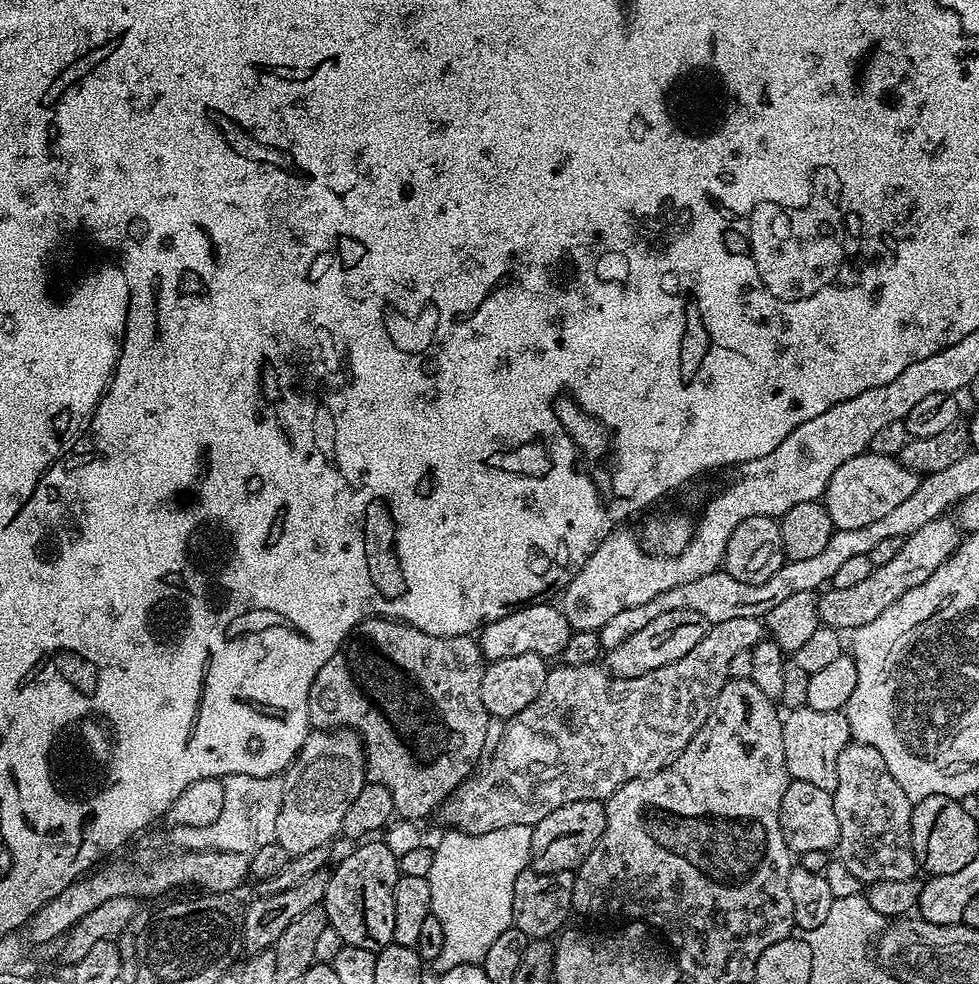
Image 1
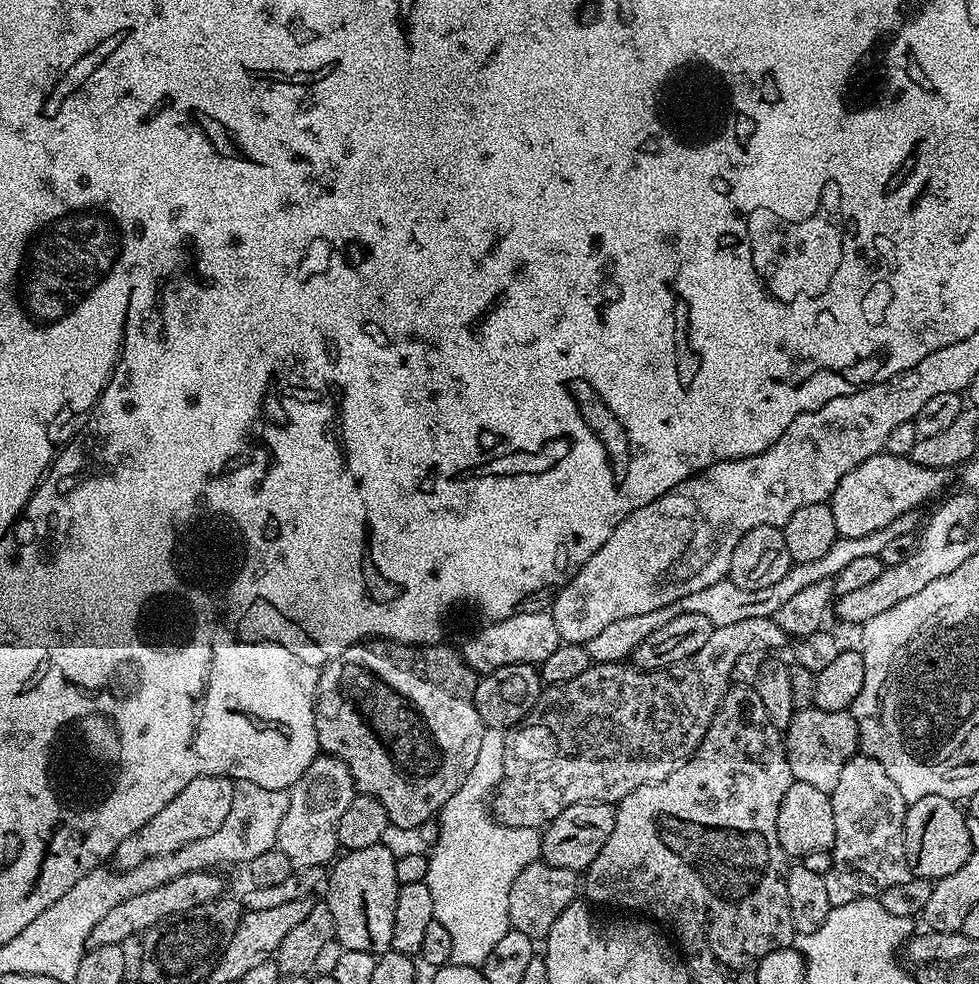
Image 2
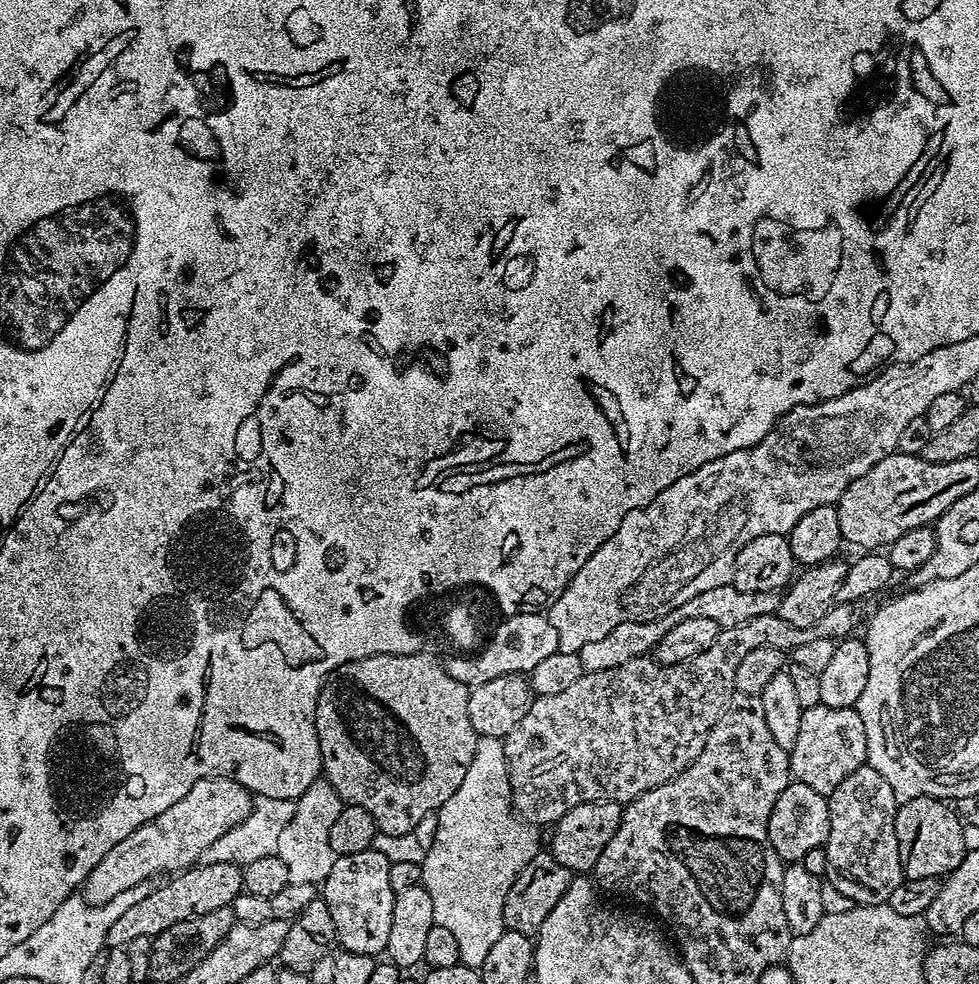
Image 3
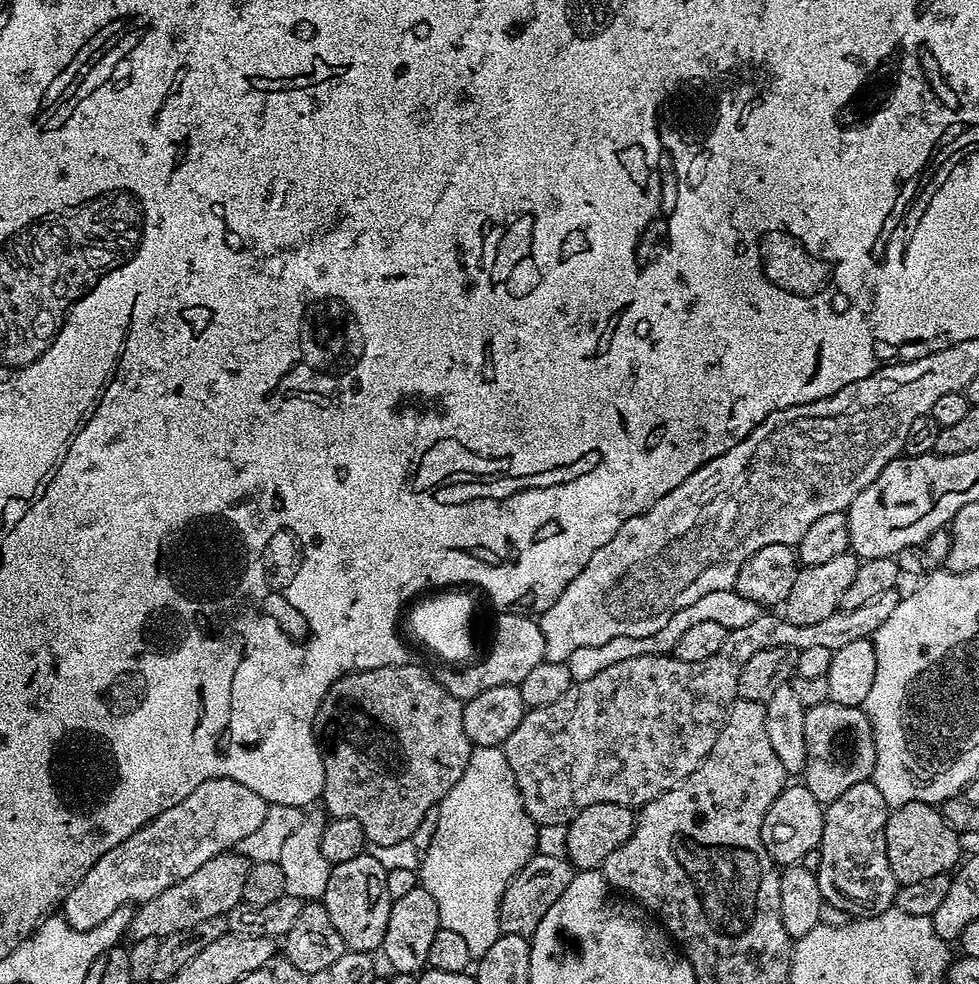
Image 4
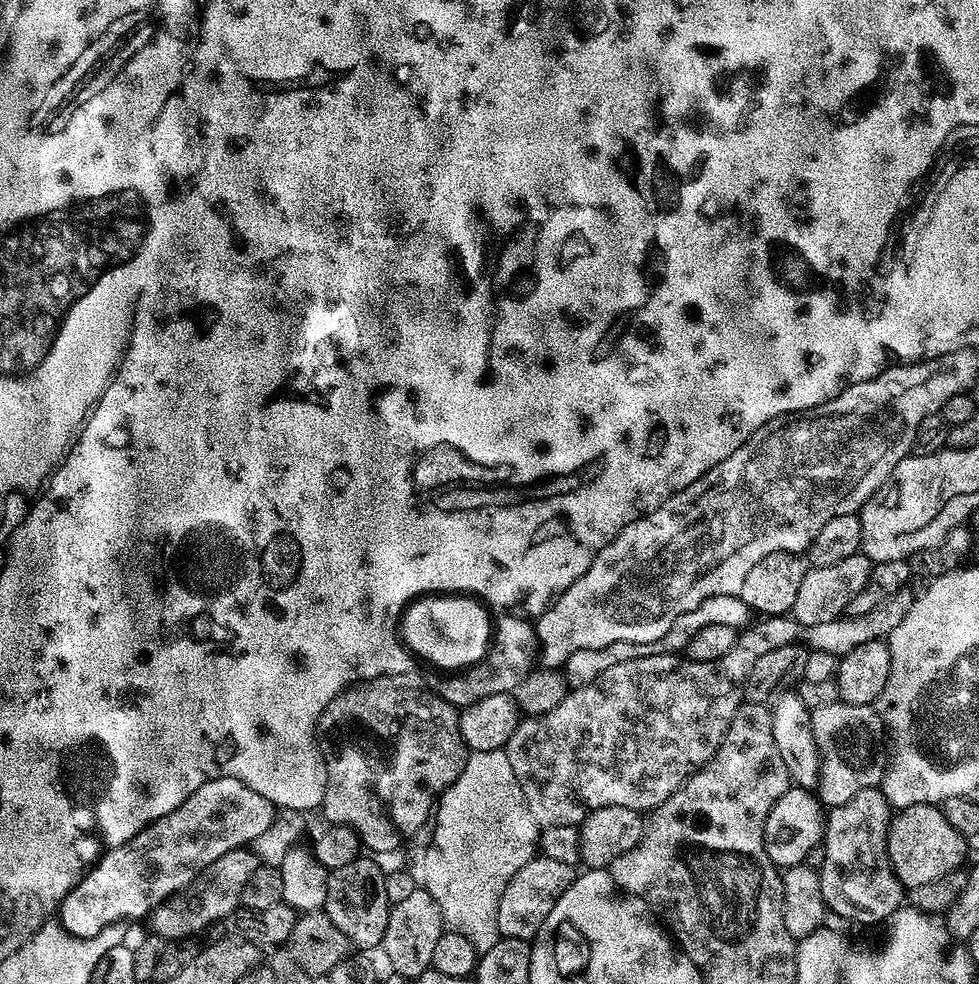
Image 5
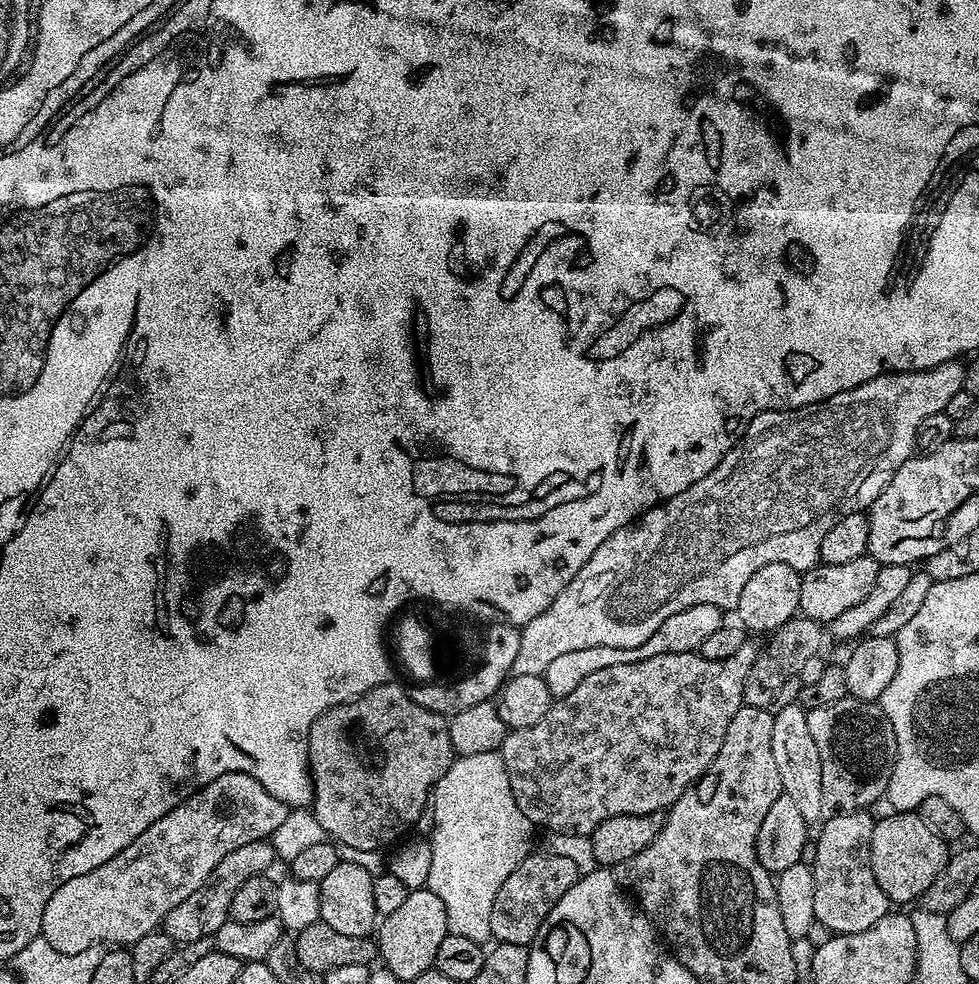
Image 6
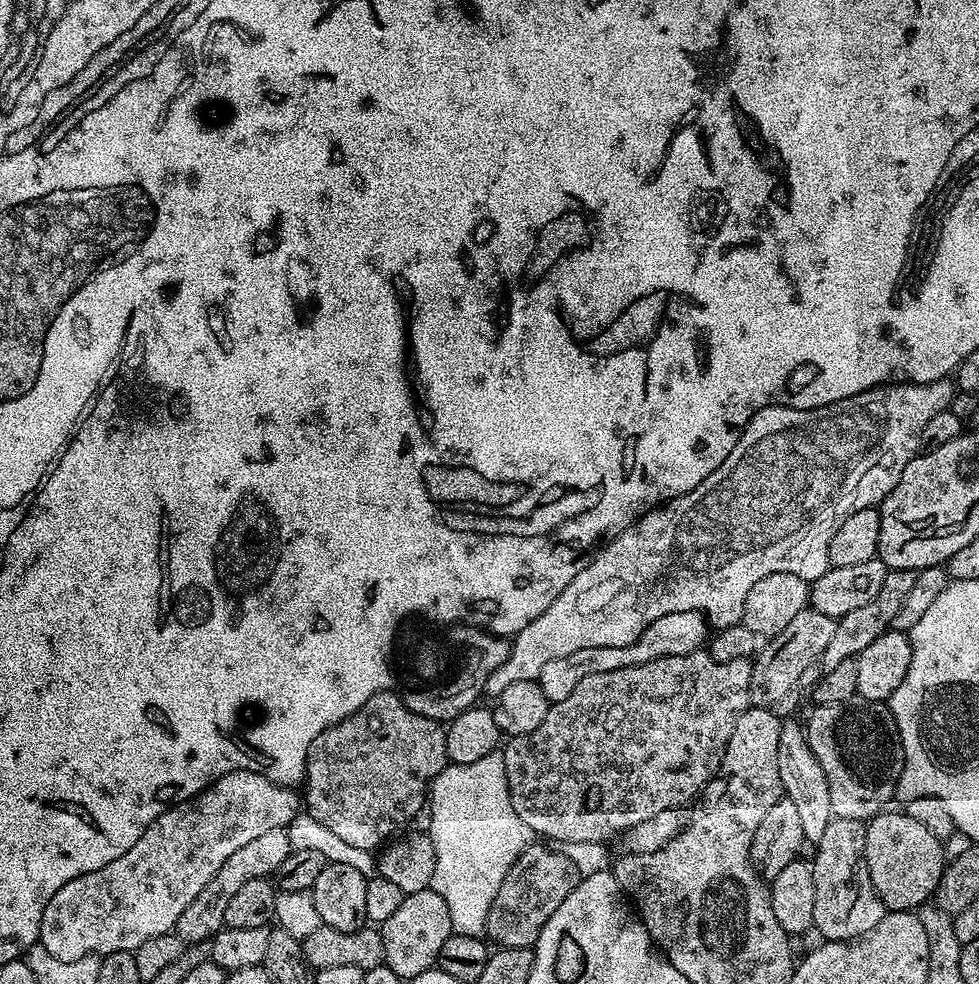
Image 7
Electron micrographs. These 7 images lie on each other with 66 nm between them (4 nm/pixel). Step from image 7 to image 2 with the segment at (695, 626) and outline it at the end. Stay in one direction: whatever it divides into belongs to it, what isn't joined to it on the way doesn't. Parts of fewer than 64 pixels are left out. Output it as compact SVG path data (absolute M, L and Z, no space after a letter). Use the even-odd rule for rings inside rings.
M915 511L903 512L898 519L890 522L890 526L882 530L874 530L874 534L866 534L862 538L840 536L834 542L834 546L830 546L830 550L826 550L826 554L818 558L818 562L793 564L790 570L786 570L786 574L782 574L782 582L774 582L774 586L766 586L762 590L742 590L742 586L734 586L732 580L725 578L714 582L714 586L706 586L706 590L698 590L698 594L686 594L686 598L670 606L662 606L662 610L650 610L650 614L634 614L634 618L622 618L619 622L606 626L594 638L588 640L586 647L589 661L597 664L618 664L627 661L635 648L642 642L646 642L650 634L654 634L654 630L662 630L662 626L666 626L670 618L678 618L678 614L702 614L710 618L712 625L717 628L742 622L745 618L775 617L778 606L783 606L793 594L806 590L806 586L814 586L814 582L832 580L846 565L857 558L879 556L893 538L898 538L898 534L915 533L916 517Z

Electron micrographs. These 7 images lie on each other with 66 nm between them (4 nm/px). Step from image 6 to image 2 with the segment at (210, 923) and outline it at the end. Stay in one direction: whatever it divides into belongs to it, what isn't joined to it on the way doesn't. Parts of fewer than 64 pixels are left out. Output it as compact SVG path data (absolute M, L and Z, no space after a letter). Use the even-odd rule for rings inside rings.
M205 870L199 872L187 872L171 879L162 886L155 887L143 894L132 895L125 902L120 902L109 910L104 917L94 926L90 932L88 943L91 947L98 945L120 944L128 937L142 934L161 921L177 916L185 915L199 905L215 900L223 893L221 880L214 872Z

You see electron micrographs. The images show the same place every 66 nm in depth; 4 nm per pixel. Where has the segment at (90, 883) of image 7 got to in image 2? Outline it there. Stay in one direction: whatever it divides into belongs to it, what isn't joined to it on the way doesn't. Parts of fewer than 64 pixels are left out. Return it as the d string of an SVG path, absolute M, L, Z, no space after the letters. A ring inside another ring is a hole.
M227 776L194 778L194 782L189 782L186 790L166 802L166 806L162 806L162 810L158 810L158 814L154 814L154 818L150 818L150 822L142 826L142 830L130 834L130 838L126 838L122 846L118 846L115 863L120 863L124 870L137 868L142 862L146 862L146 858L161 856L164 852L176 852L187 844L214 834L230 811L233 787L233 781Z

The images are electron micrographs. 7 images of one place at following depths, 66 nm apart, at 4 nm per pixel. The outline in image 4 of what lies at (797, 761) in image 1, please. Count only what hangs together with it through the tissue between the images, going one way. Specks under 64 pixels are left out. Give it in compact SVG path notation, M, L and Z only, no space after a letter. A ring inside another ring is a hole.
M819 704L806 711L806 746L808 766L802 773L803 783L825 806L833 804L850 786L869 779L876 768L876 743L872 723L863 707Z

